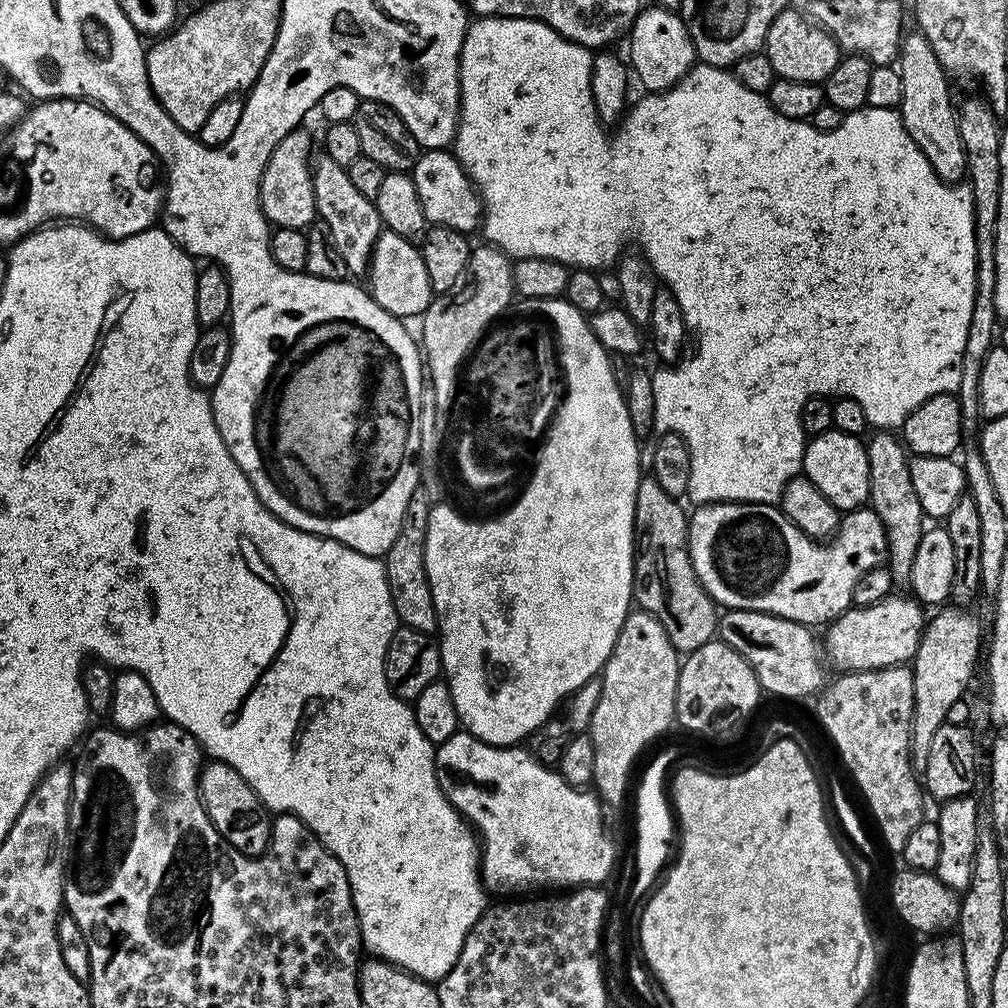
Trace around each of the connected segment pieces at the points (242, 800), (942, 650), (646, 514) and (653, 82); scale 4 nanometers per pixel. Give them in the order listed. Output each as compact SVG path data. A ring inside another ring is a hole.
M220 760L205 763L200 769L200 797L206 814L210 814L210 822L214 822L218 834L231 848L253 858L263 857L269 851L274 840L273 817L260 801L260 795L246 778L242 778L242 774L238 774L238 770Z
M958 606L943 607L933 619L925 623L920 639L914 675L916 677L916 715L917 729L935 730L947 723L953 702L965 697L965 690L974 674L978 652L982 650L982 626L976 615Z
M651 474L645 475L638 482L638 494L634 502L634 518L636 519L636 531L634 533L634 559L632 561L632 599L635 607L642 612L649 612L654 618L658 618L658 622L662 622L662 626L666 630L666 638L670 638L670 642L676 647L677 653L687 654L698 650L706 642L714 639L718 632L718 605L715 600L710 598L710 594L702 586L702 582L698 582L698 574L694 574L694 566L690 558L690 550L688 549L688 516L686 508L684 508L679 499L670 494L666 494L666 490L662 490L662 486L658 486L658 482Z
M655 4L643 7L636 16L628 35L630 42L629 65L645 87L645 91L668 91L692 68L697 59L693 40L686 30L684 20L673 9Z

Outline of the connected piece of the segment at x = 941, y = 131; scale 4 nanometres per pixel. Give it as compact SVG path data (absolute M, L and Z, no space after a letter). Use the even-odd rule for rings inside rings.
M910 34L903 37L898 59L902 78L902 102L899 106L900 117L906 126L906 134L914 138L918 150L926 154L926 162L947 184L959 184L967 173L967 158L959 137L957 109L952 106L952 92L948 89L950 77L938 62L938 54L930 46L925 36Z

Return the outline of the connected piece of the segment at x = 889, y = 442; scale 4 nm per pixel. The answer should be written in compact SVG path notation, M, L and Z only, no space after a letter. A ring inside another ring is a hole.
M876 430L871 433L872 441L867 441L869 458L869 494L867 503L882 518L886 526L888 539L888 559L886 567L893 577L906 578L914 570L914 553L926 529L926 517L922 502L918 502L918 493L914 490L914 481L910 478L908 465L910 453L899 435L888 430Z

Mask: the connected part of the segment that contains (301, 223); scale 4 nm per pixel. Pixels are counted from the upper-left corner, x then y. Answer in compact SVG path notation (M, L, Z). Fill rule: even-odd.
M304 130L286 134L286 138L282 138L278 146L274 146L274 154L270 154L270 162L266 162L260 183L260 205L269 225L304 230L317 219L312 181L313 156L312 140Z

